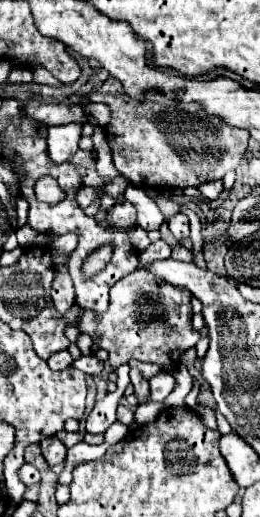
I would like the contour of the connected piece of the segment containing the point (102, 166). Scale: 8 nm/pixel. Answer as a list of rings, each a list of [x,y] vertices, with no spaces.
[[[94,127],[94,134],[91,136],[93,144],[95,144],[95,150],[97,150],[97,172],[103,176],[103,178],[115,178],[119,172],[117,168],[113,166],[113,160],[111,160],[111,150],[107,146],[107,140],[105,140],[105,134],[100,127]]]

